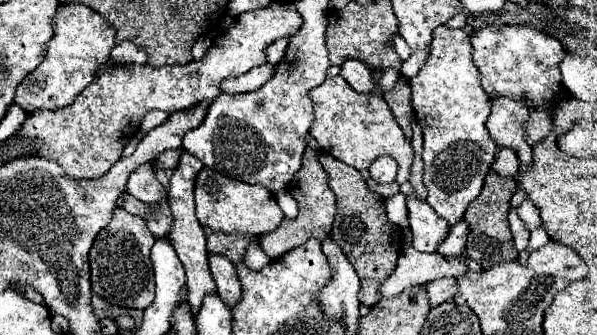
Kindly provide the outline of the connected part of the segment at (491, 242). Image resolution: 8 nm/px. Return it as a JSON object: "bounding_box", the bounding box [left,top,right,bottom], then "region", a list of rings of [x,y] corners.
{"bounding_box":[464,170,518,270],"region":[[[490,170],[480,196],[468,206],[468,210],[464,214],[464,220],[470,224],[466,254],[470,260],[478,262],[484,270],[492,268],[494,264],[500,264],[500,262],[518,260],[518,250],[514,248],[514,238],[510,232],[510,224],[508,224],[510,198],[516,194],[516,190],[518,190],[516,178],[502,178]]]}

